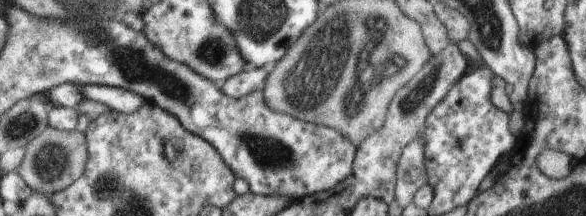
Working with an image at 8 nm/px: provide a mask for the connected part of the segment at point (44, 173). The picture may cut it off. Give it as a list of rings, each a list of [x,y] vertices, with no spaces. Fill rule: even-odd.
[[[51,126],[27,145],[25,159],[21,163],[21,177],[35,193],[57,193],[79,179],[89,159],[87,138],[78,129],[61,131]]]

